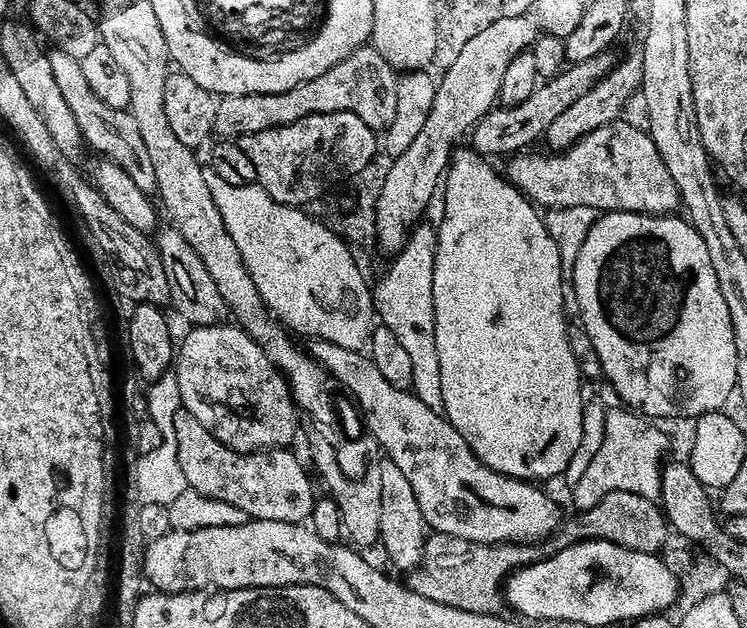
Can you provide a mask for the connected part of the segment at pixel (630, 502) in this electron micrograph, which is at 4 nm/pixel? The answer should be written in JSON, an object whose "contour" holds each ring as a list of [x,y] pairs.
{"contour":[[[612,492],[604,496],[589,512],[573,515],[573,520],[559,529],[558,542],[560,548],[568,548],[571,544],[580,544],[583,540],[605,540],[614,542],[614,546],[622,546],[635,552],[659,553],[670,535],[670,527],[661,507],[638,494]]]}

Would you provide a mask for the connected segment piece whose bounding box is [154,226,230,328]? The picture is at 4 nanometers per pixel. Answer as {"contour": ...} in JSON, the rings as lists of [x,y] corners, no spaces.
{"contour":[[[171,226],[161,227],[155,233],[154,239],[156,239],[154,252],[159,259],[160,269],[164,272],[164,277],[168,283],[167,299],[170,301],[170,304],[172,300],[177,314],[192,328],[210,328],[223,325],[227,321],[224,319],[229,319],[230,316],[226,302],[222,298],[222,294],[218,294],[218,286],[214,286],[214,278],[210,278],[210,270],[206,270],[206,266],[202,266],[202,260],[194,254],[190,244],[178,234],[178,230],[174,230]]]}

